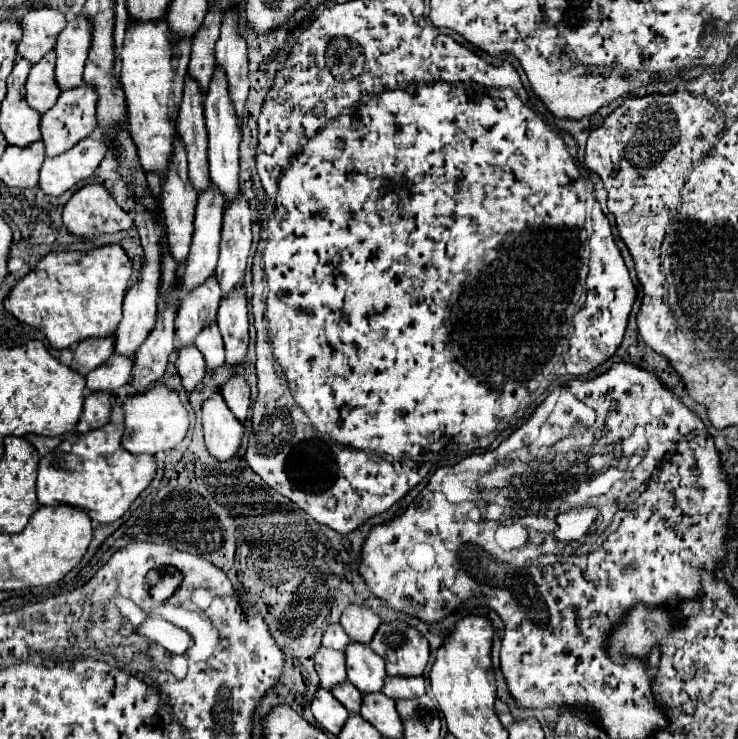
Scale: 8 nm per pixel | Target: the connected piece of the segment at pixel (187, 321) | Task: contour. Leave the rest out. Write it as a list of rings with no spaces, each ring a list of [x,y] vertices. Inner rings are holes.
[[[212,275],[212,279],[206,279],[196,291],[182,297],[176,315],[176,337],[182,345],[190,345],[196,335],[216,319],[220,293],[220,285]]]

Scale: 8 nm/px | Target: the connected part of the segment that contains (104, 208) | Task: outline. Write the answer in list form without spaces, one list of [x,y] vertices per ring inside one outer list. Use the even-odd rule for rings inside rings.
[[[84,185],[82,189],[78,189],[70,199],[68,203],[64,205],[64,211],[62,211],[62,217],[64,217],[64,227],[76,235],[76,237],[82,237],[82,239],[94,239],[98,235],[112,235],[112,233],[118,233],[118,231],[128,231],[130,227],[134,227],[134,221],[130,217],[130,213],[122,211],[114,197],[102,187],[102,185]]]

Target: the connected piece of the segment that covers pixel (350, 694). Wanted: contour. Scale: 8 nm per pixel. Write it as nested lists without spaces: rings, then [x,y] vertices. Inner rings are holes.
[[[344,681],[344,683],[340,683],[340,687],[332,687],[330,693],[332,693],[350,713],[358,713],[358,711],[360,711],[362,693],[356,691],[356,687],[352,687],[352,683]]]

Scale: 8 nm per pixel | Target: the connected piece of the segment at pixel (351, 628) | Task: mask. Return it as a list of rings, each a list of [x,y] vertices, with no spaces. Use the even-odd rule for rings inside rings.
[[[348,605],[342,613],[340,625],[352,641],[370,643],[380,625],[380,617],[364,605]]]

